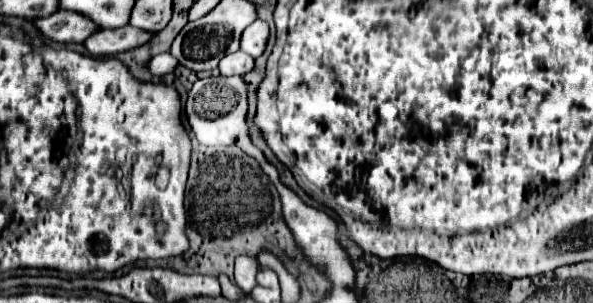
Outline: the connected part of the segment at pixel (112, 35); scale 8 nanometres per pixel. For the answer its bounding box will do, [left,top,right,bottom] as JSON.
[83,27,153,57]

